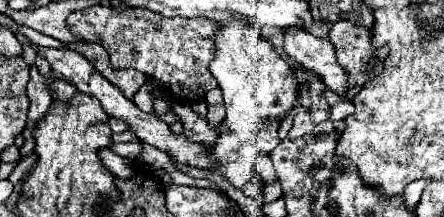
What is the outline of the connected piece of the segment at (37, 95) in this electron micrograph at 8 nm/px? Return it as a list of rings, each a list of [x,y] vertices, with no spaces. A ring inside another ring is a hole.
[[[30,68],[30,82],[28,82],[28,98],[30,98],[30,110],[28,110],[28,124],[22,132],[24,146],[20,148],[20,154],[28,156],[34,152],[34,128],[38,120],[44,120],[44,114],[48,112],[52,104],[52,96],[46,88],[46,78],[38,72],[38,68]]]

